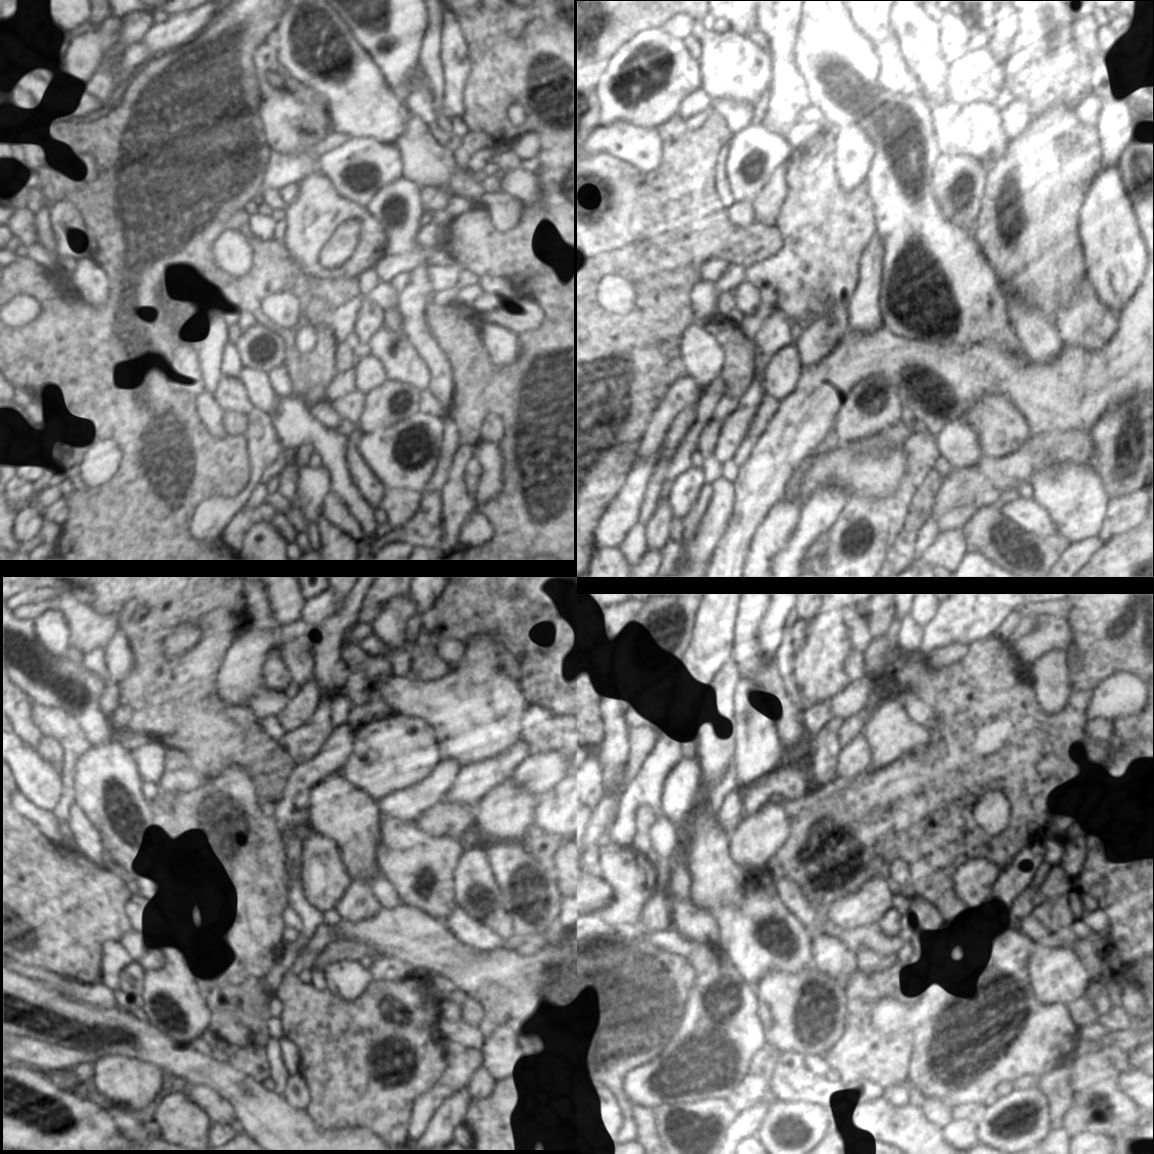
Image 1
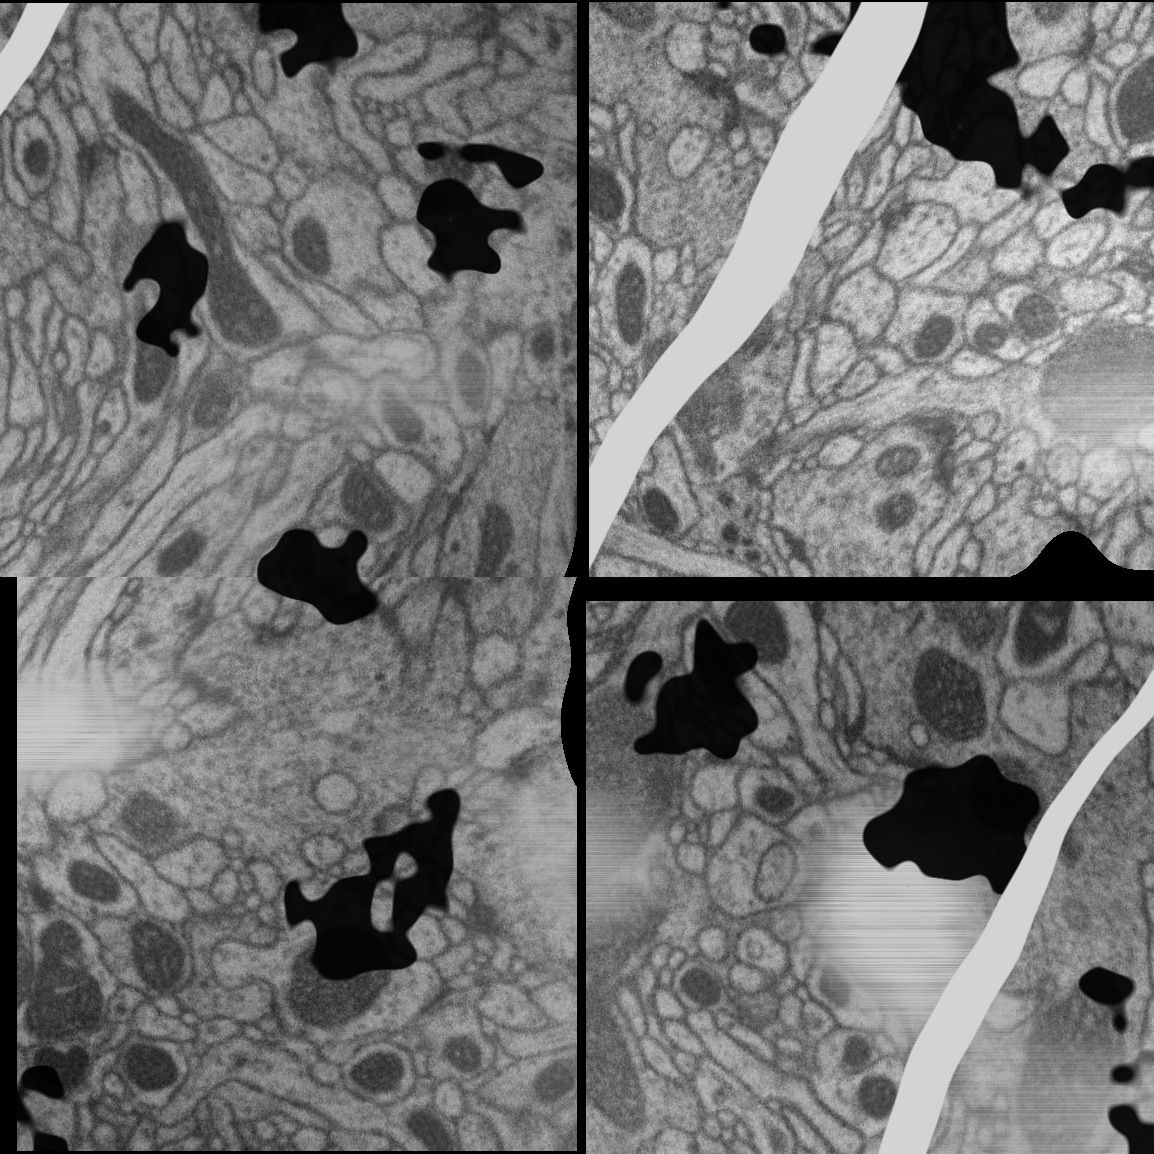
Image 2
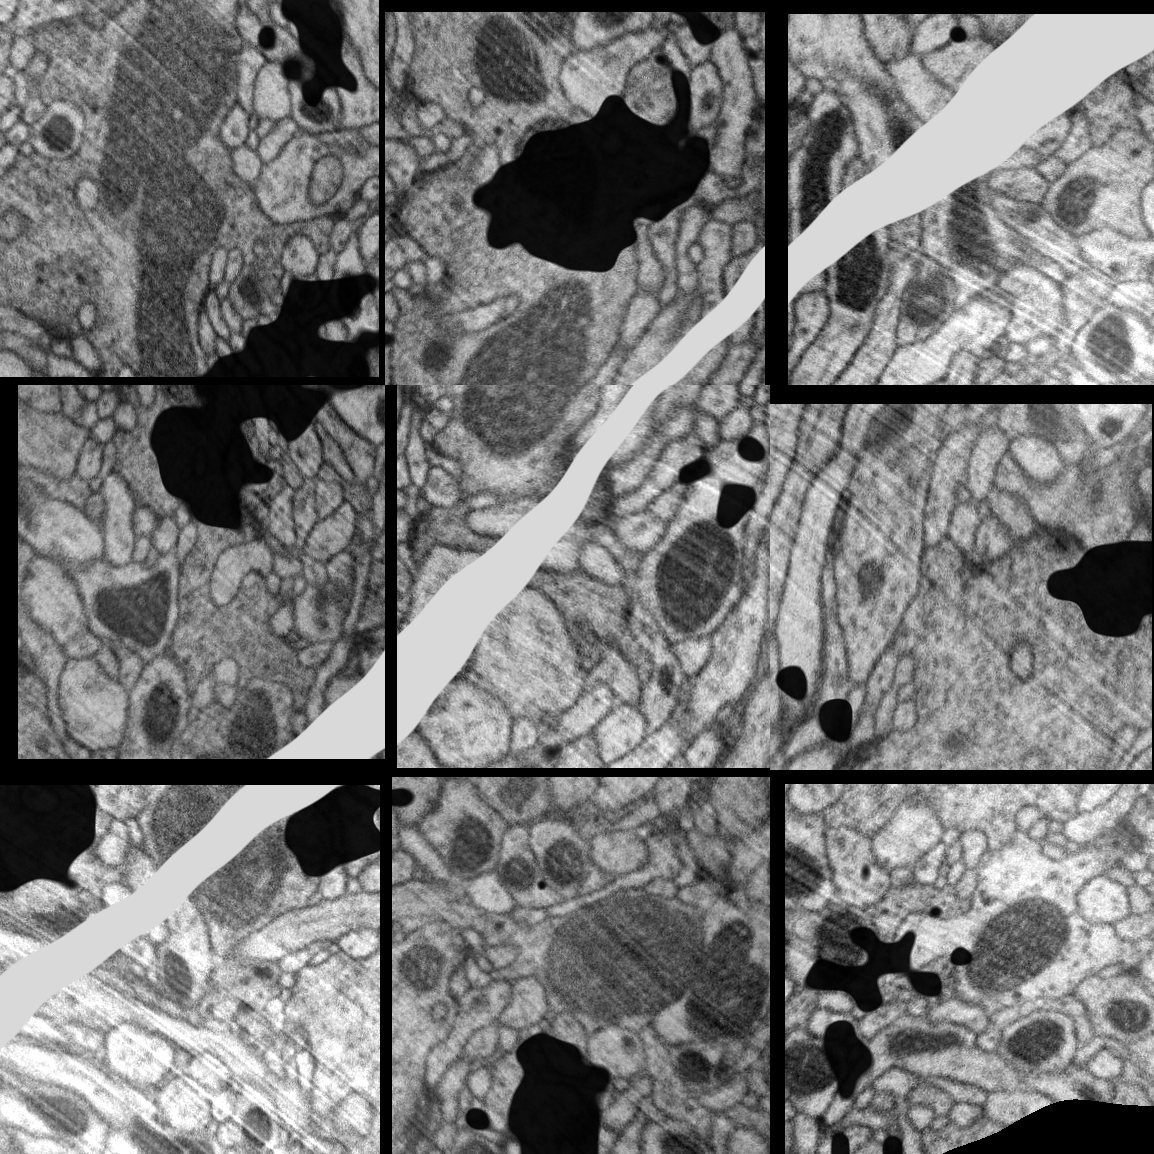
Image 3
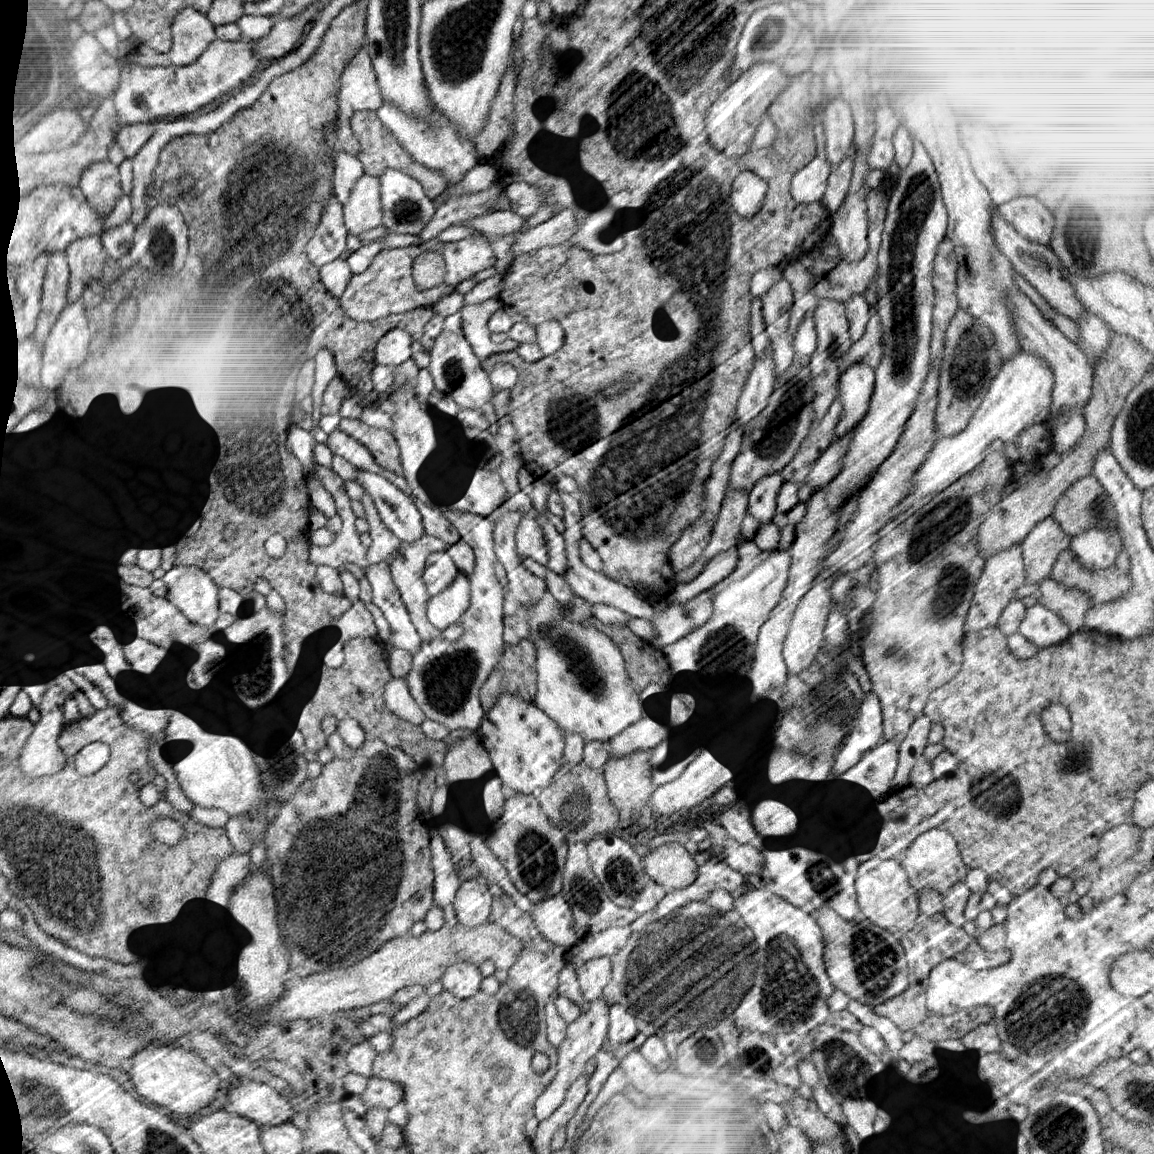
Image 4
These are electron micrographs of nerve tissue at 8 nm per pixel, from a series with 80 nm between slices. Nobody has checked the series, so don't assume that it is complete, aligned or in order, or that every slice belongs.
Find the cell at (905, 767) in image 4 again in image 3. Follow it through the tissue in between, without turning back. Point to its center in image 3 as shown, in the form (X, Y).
(881, 679)

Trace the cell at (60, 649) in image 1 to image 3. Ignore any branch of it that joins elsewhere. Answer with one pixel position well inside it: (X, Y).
(120, 514)

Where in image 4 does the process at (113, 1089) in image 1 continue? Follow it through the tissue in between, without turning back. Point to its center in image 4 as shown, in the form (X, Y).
(174, 1077)

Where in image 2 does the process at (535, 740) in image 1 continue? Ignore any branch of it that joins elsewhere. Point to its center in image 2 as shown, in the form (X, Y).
(1054, 188)

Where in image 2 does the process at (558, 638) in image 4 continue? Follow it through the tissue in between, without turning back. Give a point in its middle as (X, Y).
(986, 181)

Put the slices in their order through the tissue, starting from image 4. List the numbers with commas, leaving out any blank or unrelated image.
4, 3, 2, 1

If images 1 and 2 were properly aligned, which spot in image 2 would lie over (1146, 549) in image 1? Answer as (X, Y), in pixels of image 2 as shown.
(498, 508)

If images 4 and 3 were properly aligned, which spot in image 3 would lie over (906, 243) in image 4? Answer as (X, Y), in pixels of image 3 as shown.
(814, 170)

